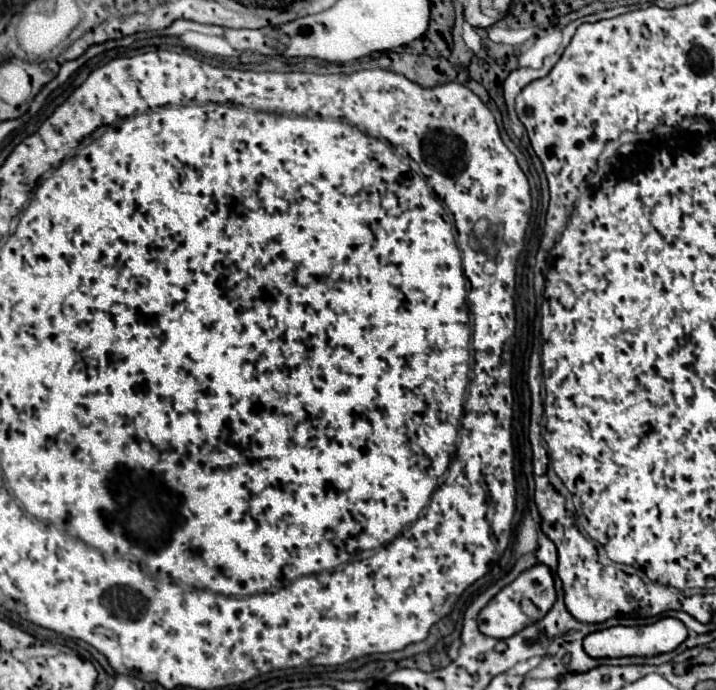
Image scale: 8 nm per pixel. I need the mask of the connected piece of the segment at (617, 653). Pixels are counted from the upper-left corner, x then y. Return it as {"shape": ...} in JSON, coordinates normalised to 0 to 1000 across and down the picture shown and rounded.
{"shape":[[[923,896],[904,907],[856,907],[817,922],[814,939],[825,954],[870,954],[870,951],[918,951],[940,945],[951,930],[959,928],[959,910],[943,896]]]}

